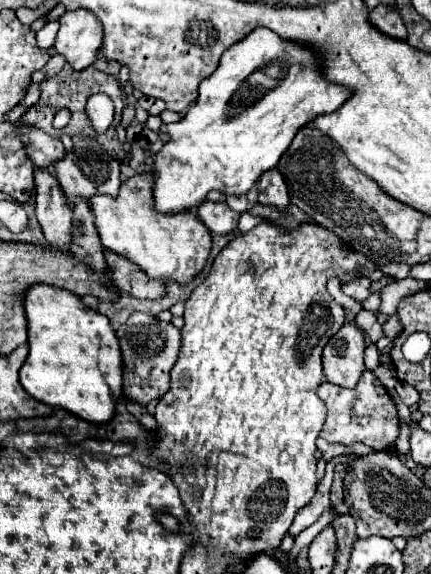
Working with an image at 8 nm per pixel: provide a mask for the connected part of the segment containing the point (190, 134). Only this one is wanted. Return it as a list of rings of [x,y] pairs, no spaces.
[[[255,29],[251,35],[229,47],[221,57],[217,71],[207,77],[199,89],[201,95],[185,117],[177,123],[161,127],[161,133],[169,135],[169,141],[165,141],[161,151],[153,155],[153,207],[165,215],[177,215],[199,207],[213,189],[233,197],[245,195],[261,173],[277,165],[279,157],[303,125],[317,115],[339,109],[351,95],[345,87],[329,83],[319,73],[315,57],[307,47],[283,41],[269,29]]]

